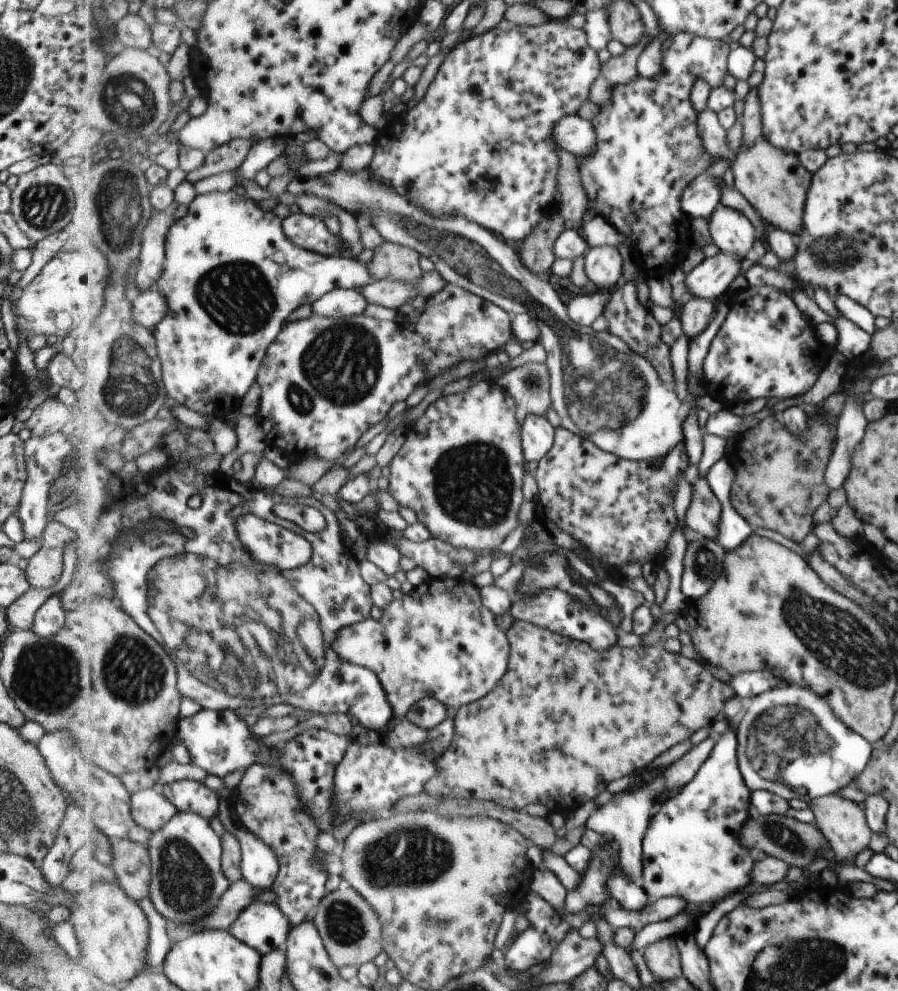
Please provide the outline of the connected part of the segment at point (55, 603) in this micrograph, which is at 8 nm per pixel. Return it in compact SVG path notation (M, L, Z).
M59 592L53 593L34 614L31 630L41 638L53 636L63 626L66 613Z

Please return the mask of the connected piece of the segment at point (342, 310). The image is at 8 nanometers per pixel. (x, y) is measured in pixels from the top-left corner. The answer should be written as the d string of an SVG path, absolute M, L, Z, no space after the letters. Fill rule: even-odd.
M335 289L313 304L313 312L326 317L362 315L369 301L361 289Z

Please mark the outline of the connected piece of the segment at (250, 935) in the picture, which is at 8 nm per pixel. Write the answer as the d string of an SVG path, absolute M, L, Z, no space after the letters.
M260 901L246 908L229 928L233 935L255 947L263 957L285 947L291 929L292 922L277 903Z

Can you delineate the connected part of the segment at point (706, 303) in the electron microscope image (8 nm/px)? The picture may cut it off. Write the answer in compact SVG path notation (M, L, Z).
M691 296L682 308L679 316L684 334L689 340L698 337L711 324L716 302Z

